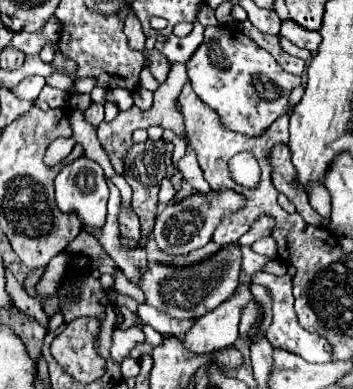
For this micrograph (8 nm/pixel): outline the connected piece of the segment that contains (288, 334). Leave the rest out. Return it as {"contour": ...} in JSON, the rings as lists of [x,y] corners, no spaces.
{"contour":[[[261,271],[251,278],[251,282],[253,284],[263,285],[269,290],[269,294],[273,298],[273,322],[271,322],[271,326],[267,330],[267,340],[271,342],[271,346],[281,348],[281,350],[295,352],[297,356],[301,356],[307,362],[329,362],[329,358],[331,358],[331,344],[323,336],[317,336],[317,334],[307,332],[297,322],[297,316],[295,316],[295,310],[293,310],[291,276],[287,276],[287,274],[285,276],[275,276]]]}

